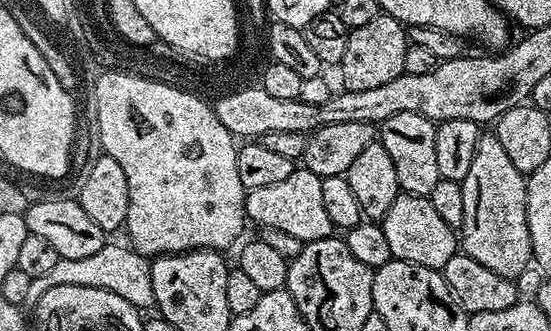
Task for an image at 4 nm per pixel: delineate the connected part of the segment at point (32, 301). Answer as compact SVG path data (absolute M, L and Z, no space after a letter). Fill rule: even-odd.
M106 243L94 255L86 255L86 259L66 259L60 258L54 267L41 277L33 277L29 290L26 291L24 305L34 307L42 299L50 287L62 287L63 285L73 285L74 287L98 287L102 291L114 291L114 295L119 295L126 299L135 309L141 311L150 310L155 306L154 287L150 283L150 271L152 266L149 258L143 253L137 253L135 249L124 245L112 245Z

